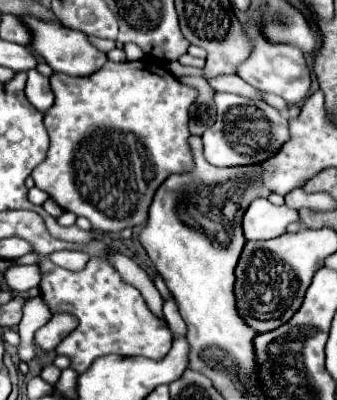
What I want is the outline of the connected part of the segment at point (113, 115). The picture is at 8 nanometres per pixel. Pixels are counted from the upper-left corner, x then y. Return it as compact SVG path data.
M139 59L139 61L121 61L121 63L113 63L113 61L107 61L103 69L99 69L97 73L93 75L87 75L87 77L67 77L63 73L53 73L51 75L51 89L55 91L55 103L53 107L45 113L45 127L47 127L47 133L51 137L51 147L47 151L47 159L37 165L31 173L31 177L35 179L35 185L49 193L49 197L59 205L63 207L65 211L71 211L75 215L83 215L91 221L93 225L93 231L97 233L119 233L127 227L141 227L147 223L147 217L149 217L149 207L151 207L151 201L155 197L155 191L157 187L173 173L187 173L191 171L195 165L193 165L193 155L191 155L191 147L189 147L189 105L195 101L197 97L197 91L193 87L187 87L183 83L179 83L167 69L163 63L153 63L149 59Z

